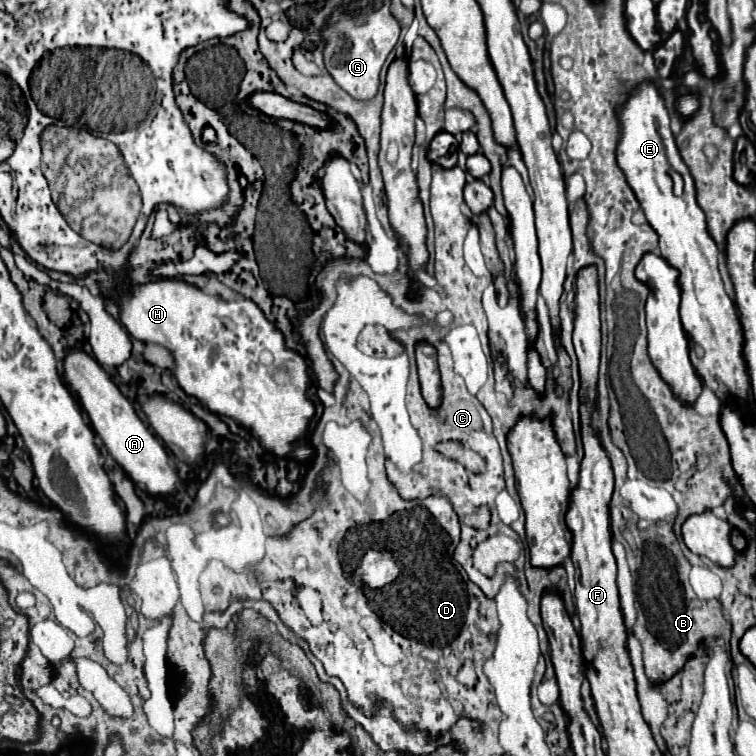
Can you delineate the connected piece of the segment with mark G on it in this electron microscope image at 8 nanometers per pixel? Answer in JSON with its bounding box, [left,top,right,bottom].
[324,4,400,100]

